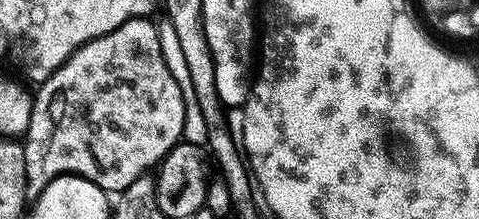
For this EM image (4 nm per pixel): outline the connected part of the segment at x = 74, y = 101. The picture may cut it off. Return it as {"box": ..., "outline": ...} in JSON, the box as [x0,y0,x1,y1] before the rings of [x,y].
{"box":[23,17,184,201],"outline":[[[142,17],[140,19],[129,19],[126,22],[129,27],[119,25],[121,31],[115,29],[117,35],[107,33],[109,39],[99,37],[101,43],[91,41],[93,47],[89,47],[86,43],[82,45],[85,48],[83,51],[81,48],[78,49],[81,55],[74,53],[77,56],[75,59],[71,56],[73,63],[66,61],[69,67],[65,64],[62,66],[65,71],[55,69],[55,73],[51,73],[51,77],[47,77],[40,85],[36,88],[35,94],[33,95],[33,108],[31,109],[31,121],[27,125],[25,134],[23,136],[23,146],[25,148],[25,198],[26,200],[32,201],[41,196],[43,189],[47,189],[47,185],[55,177],[60,175],[78,175],[83,177],[87,181],[91,181],[95,185],[99,185],[99,189],[103,189],[106,193],[120,193],[126,191],[128,187],[141,175],[149,175],[151,169],[156,168],[160,164],[161,160],[165,158],[168,149],[172,149],[169,143],[176,145],[176,143],[182,142],[182,137],[177,134],[177,131],[184,133],[184,101],[183,93],[177,95],[179,90],[179,84],[175,81],[175,78],[171,75],[170,70],[167,68],[167,61],[164,60],[162,49],[157,51],[157,45],[159,43],[159,33],[155,35],[153,33],[157,30],[158,24],[151,21],[152,18]]]}

